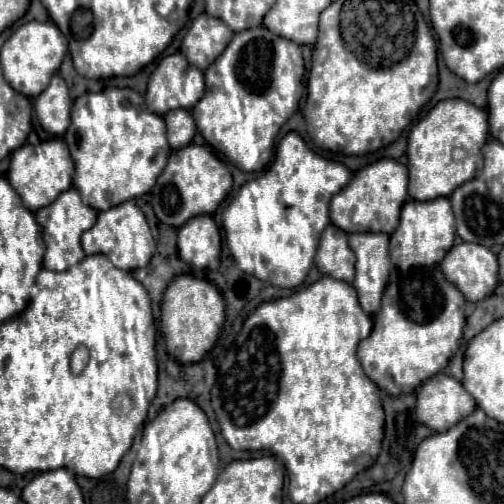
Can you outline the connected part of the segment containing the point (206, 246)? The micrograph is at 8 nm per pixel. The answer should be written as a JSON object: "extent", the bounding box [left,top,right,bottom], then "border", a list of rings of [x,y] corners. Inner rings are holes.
{"extent":[177,214,221,270],"border":[[[209,214],[189,218],[177,230],[179,256],[195,268],[215,270],[221,254],[221,234]]]}

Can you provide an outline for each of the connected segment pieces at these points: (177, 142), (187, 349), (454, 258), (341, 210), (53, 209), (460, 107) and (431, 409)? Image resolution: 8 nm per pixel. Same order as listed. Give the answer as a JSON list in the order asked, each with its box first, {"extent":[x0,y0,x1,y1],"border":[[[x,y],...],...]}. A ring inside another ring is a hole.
[{"extent":[165,110,195,150],"border":[[[171,110],[165,114],[167,124],[167,140],[173,150],[179,146],[187,146],[195,134],[195,122],[189,110]]]},{"extent":[161,274,225,364],"border":[[[181,274],[167,286],[161,302],[161,332],[167,352],[181,364],[199,362],[215,344],[225,322],[225,302],[219,290],[203,278]]]},{"extent":[441,244,499,302],"border":[[[455,244],[441,260],[441,270],[469,302],[485,298],[499,282],[497,256],[483,244]]]},{"extent":[329,158,407,234],"border":[[[379,158],[377,162],[357,170],[351,182],[331,198],[329,218],[335,226],[339,226],[345,232],[375,230],[375,232],[391,234],[391,230],[395,230],[395,226],[399,224],[399,210],[405,198],[407,198],[407,166],[403,166],[393,158]],[[369,210],[373,210],[373,214],[369,214]],[[367,216],[371,216],[371,220],[365,224]]]},{"extent":[35,188,97,270],"border":[[[75,188],[65,190],[51,206],[37,210],[35,220],[43,228],[43,242],[45,242],[45,262],[43,262],[45,268],[63,270],[67,266],[81,262],[85,258],[85,252],[81,248],[81,234],[95,224],[95,218],[97,212],[81,202],[81,196]]]},{"extent":[407,98,489,200],"border":[[[451,98],[451,100],[441,100],[437,102],[423,120],[419,120],[407,138],[407,158],[409,158],[409,196],[415,200],[431,200],[439,196],[451,196],[451,190],[455,186],[461,186],[467,182],[467,178],[473,178],[477,174],[479,166],[479,152],[483,142],[487,140],[489,134],[489,124],[487,124],[487,112],[477,108],[475,104],[461,100],[461,98]],[[453,154],[461,154],[461,160],[455,160]]]},{"extent":[417,374,475,432],"border":[[[435,374],[417,390],[417,420],[435,432],[449,430],[475,410],[475,400],[449,374]]]}]

